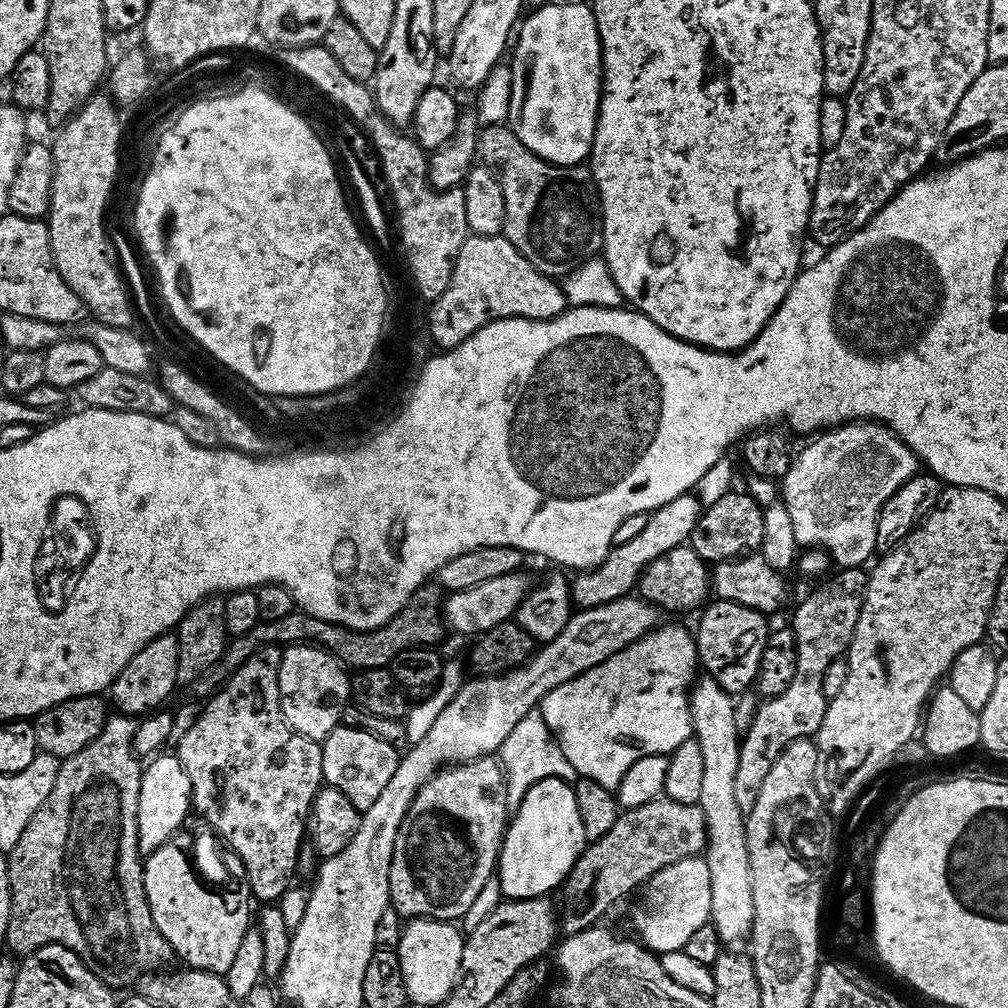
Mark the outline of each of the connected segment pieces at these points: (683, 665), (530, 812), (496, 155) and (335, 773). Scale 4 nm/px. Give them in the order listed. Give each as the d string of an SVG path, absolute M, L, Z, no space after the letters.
M661 626L626 651L611 656L602 666L566 682L566 686L558 686L558 690L544 699L542 715L573 773L598 782L603 788L616 790L634 762L651 756L670 757L683 743L693 739L690 689L694 684L692 671L697 668L695 635L684 628Z
M543 780L531 788L524 799L519 801L516 817L512 825L507 825L500 846L498 865L498 887L508 900L533 900L539 896L551 897L552 891L559 889L576 865L589 843L586 830L582 826L582 816L578 814L576 791L566 780Z
M508 126L485 127L476 137L476 158L479 167L492 175L504 199L504 239L510 241L514 250L518 250L536 272L549 278L563 277L581 259L579 256L592 240L592 212L584 205L579 186L568 177L571 176L569 169L547 164L538 158L529 148L522 146L515 131Z
M338 727L322 744L322 759L324 761L323 783L329 788L337 788L361 814L368 812L374 802L390 786L390 778L398 770L402 759L397 745L387 744L357 728Z

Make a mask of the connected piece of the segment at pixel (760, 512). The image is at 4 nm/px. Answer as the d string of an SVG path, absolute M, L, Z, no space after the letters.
M744 490L728 492L718 502L707 505L701 511L698 526L694 526L694 534L690 541L690 547L698 558L702 558L709 566L726 564L729 560L743 560L744 557L759 553L764 546L764 509L759 502Z

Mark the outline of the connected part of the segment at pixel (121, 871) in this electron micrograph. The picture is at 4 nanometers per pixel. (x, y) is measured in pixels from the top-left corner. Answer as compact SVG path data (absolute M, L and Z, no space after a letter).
M113 715L104 724L104 729L98 734L98 738L94 738L94 742L90 742L90 746L86 746L86 750L67 757L61 763L60 773L54 782L54 790L50 790L50 798L46 798L42 810L38 810L38 814L34 814L30 826L26 826L20 841L8 856L8 888L12 891L12 919L8 922L6 947L13 952L11 955L17 956L16 958L23 958L29 956L38 948L57 944L73 952L103 984L108 985L113 990L128 988L132 983L133 987L145 975L144 964L156 964L159 960L164 960L167 956L173 955L172 948L154 926L144 890L144 866L142 854L139 850L140 836L136 833L136 802L140 797L140 778L142 775L141 761L132 748L136 725L137 721L131 716Z

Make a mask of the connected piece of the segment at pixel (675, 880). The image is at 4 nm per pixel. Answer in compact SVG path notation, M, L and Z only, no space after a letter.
M691 858L670 865L654 874L639 896L640 901L632 908L632 924L636 927L639 943L660 956L682 952L686 942L705 928L712 916L708 863L702 858Z

